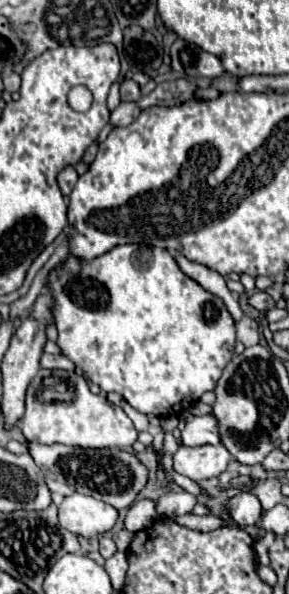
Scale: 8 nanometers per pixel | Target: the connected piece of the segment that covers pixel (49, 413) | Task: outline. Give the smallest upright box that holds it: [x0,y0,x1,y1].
[25,369,137,449]

